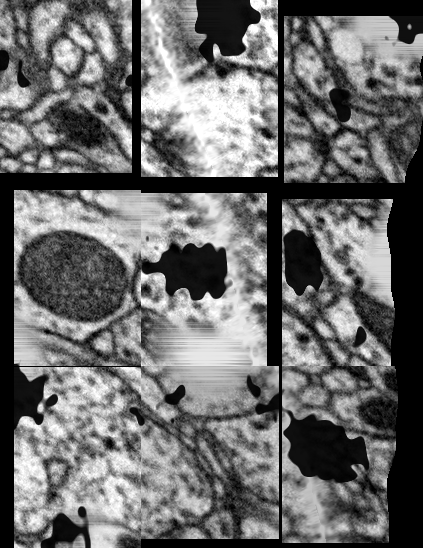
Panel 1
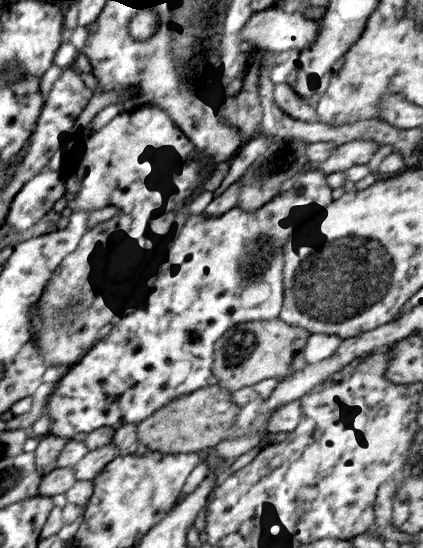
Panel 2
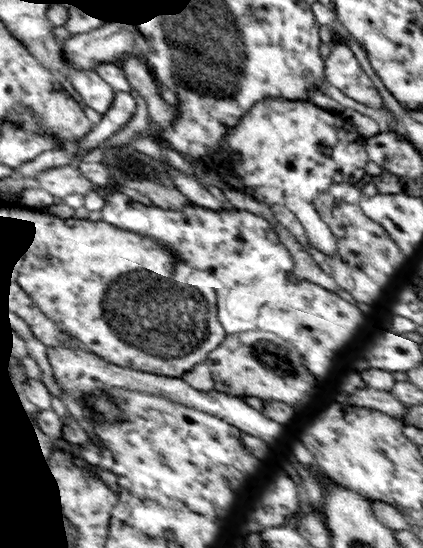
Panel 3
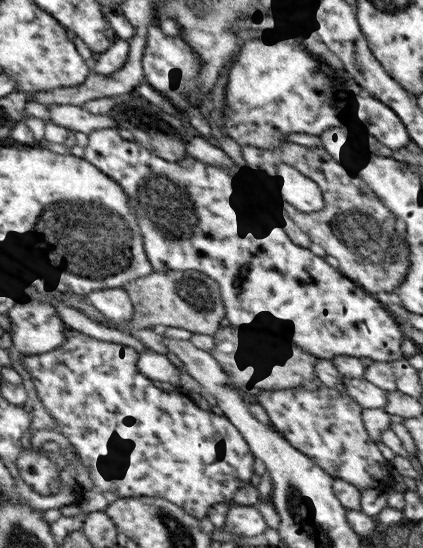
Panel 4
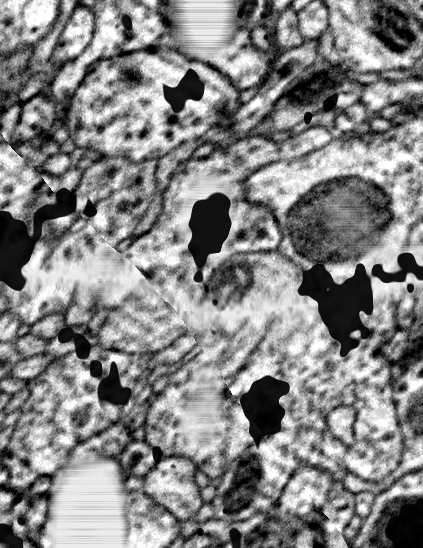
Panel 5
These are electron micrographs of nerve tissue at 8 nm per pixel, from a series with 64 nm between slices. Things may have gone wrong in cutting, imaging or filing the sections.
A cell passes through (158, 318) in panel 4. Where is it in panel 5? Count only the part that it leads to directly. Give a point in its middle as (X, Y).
(248, 288)

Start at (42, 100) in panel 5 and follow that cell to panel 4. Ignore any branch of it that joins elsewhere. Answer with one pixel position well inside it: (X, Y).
(384, 125)

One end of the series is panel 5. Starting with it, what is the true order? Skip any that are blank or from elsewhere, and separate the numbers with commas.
5, 1, 3, 2, 4

